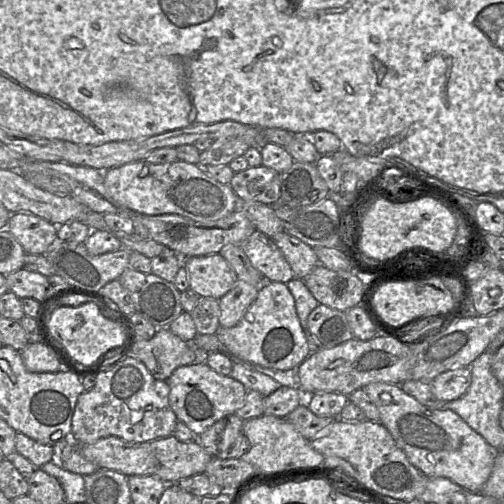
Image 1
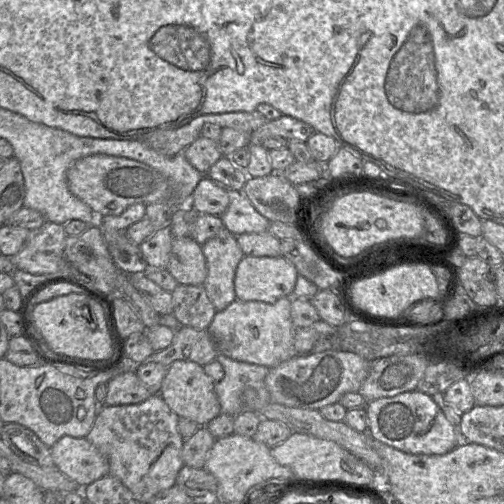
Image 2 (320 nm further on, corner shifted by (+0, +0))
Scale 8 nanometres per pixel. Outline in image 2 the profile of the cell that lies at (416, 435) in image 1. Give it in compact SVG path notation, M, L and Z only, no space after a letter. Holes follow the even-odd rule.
M418 390L370 401L366 412L368 435L405 453L443 455L460 443L459 430L448 421L431 395Z

